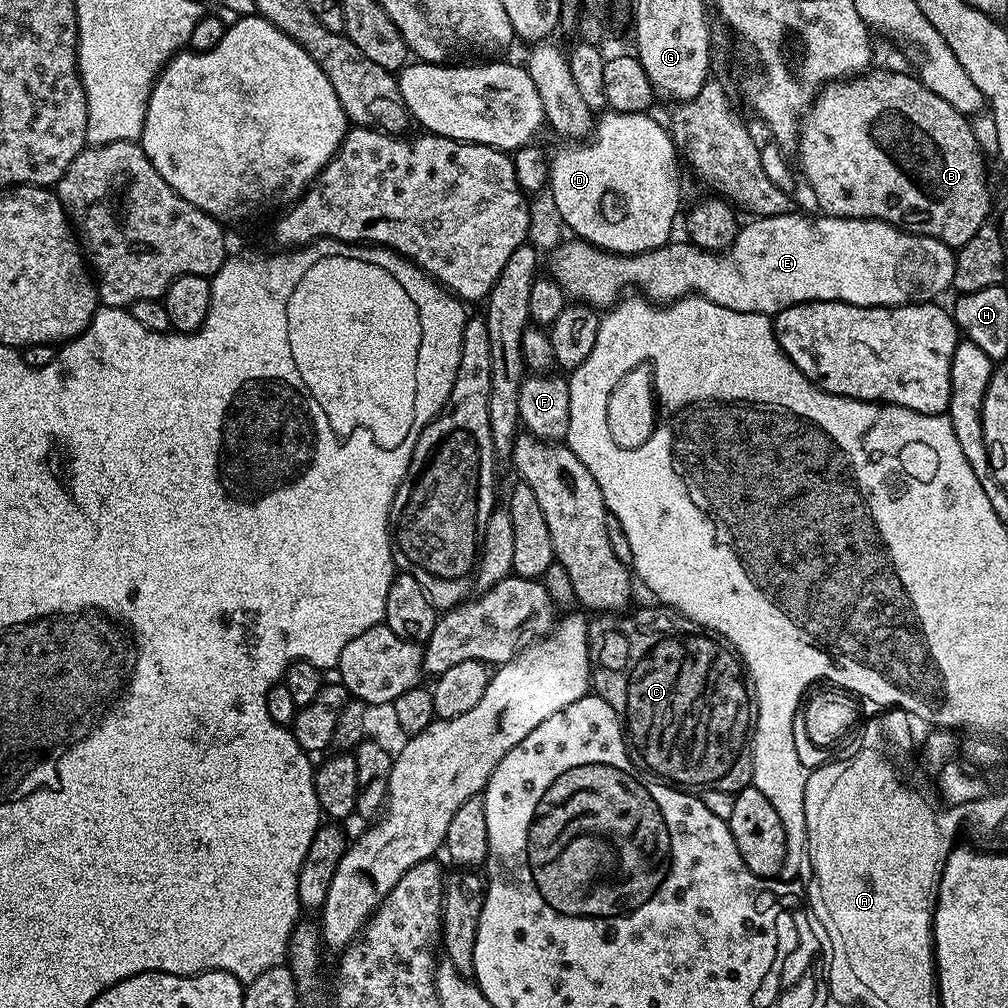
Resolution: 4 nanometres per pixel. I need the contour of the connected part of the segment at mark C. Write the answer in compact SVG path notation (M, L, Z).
M667 606L656 608L640 608L637 612L627 614L596 614L588 621L588 653L592 663L591 691L602 697L619 714L627 739L634 749L635 755L644 759L643 767L649 773L655 774L661 781L683 786L688 790L726 791L733 794L741 788L752 784L752 729L754 727L754 696L746 679L744 661L736 652L736 647L717 632L709 632L692 620L685 620L681 612Z

